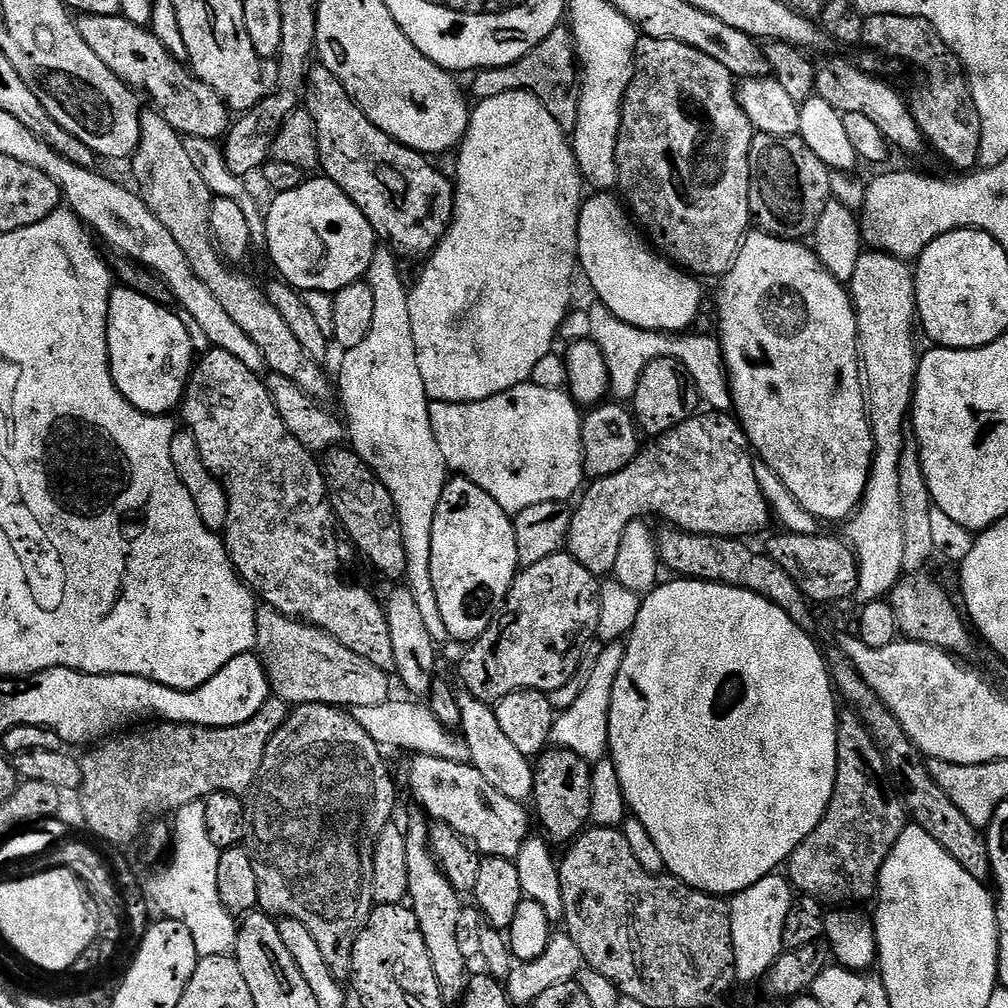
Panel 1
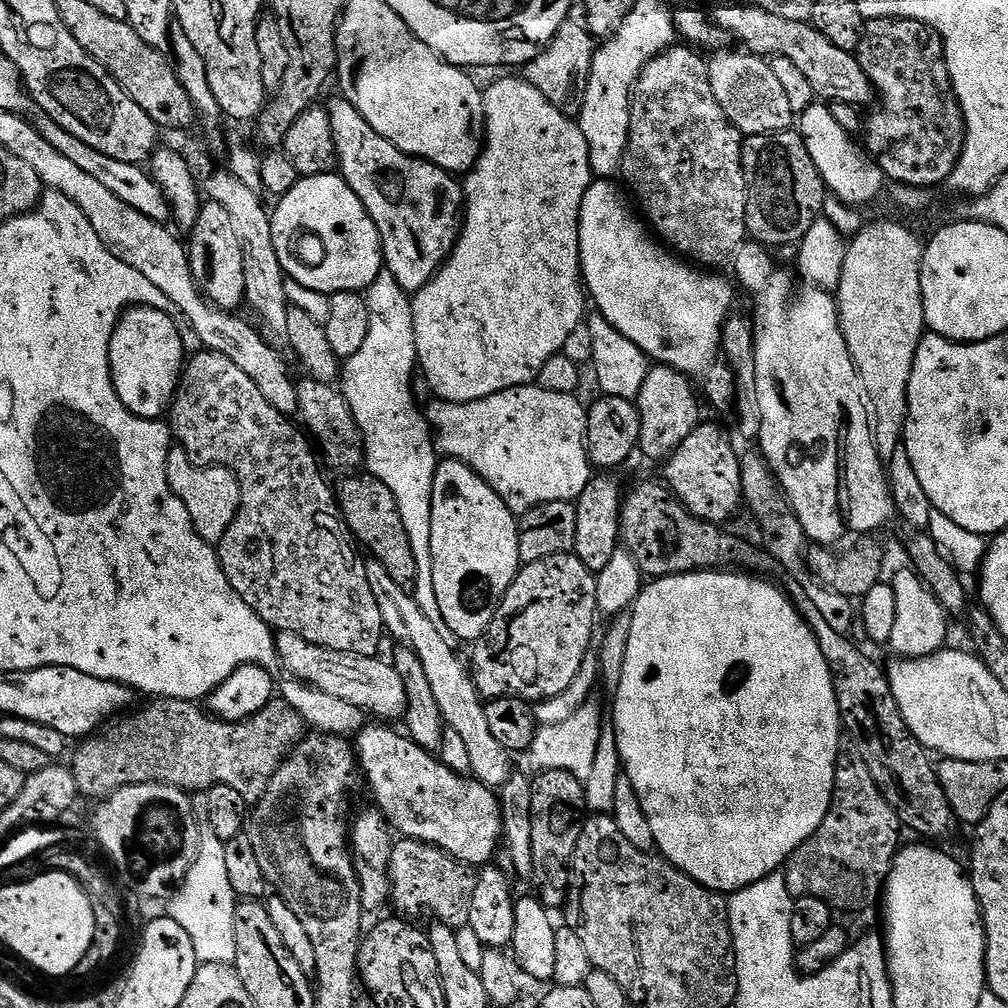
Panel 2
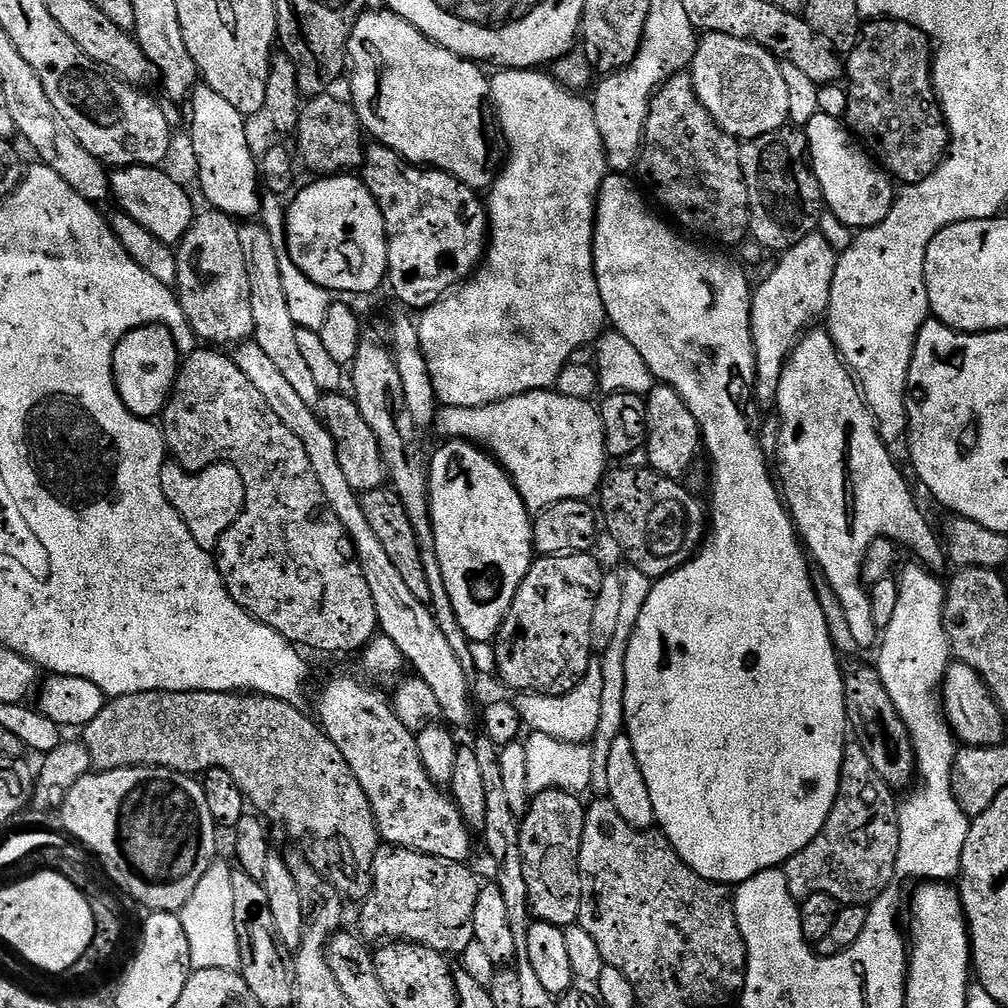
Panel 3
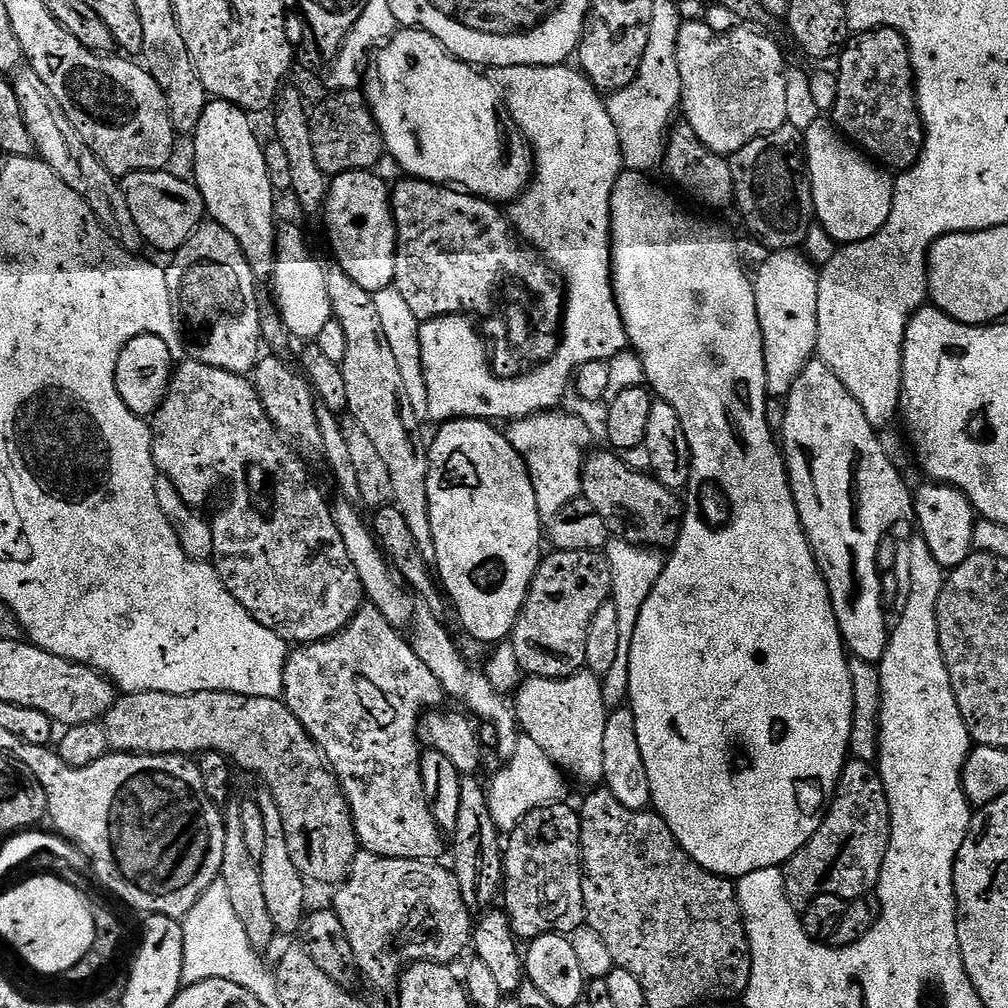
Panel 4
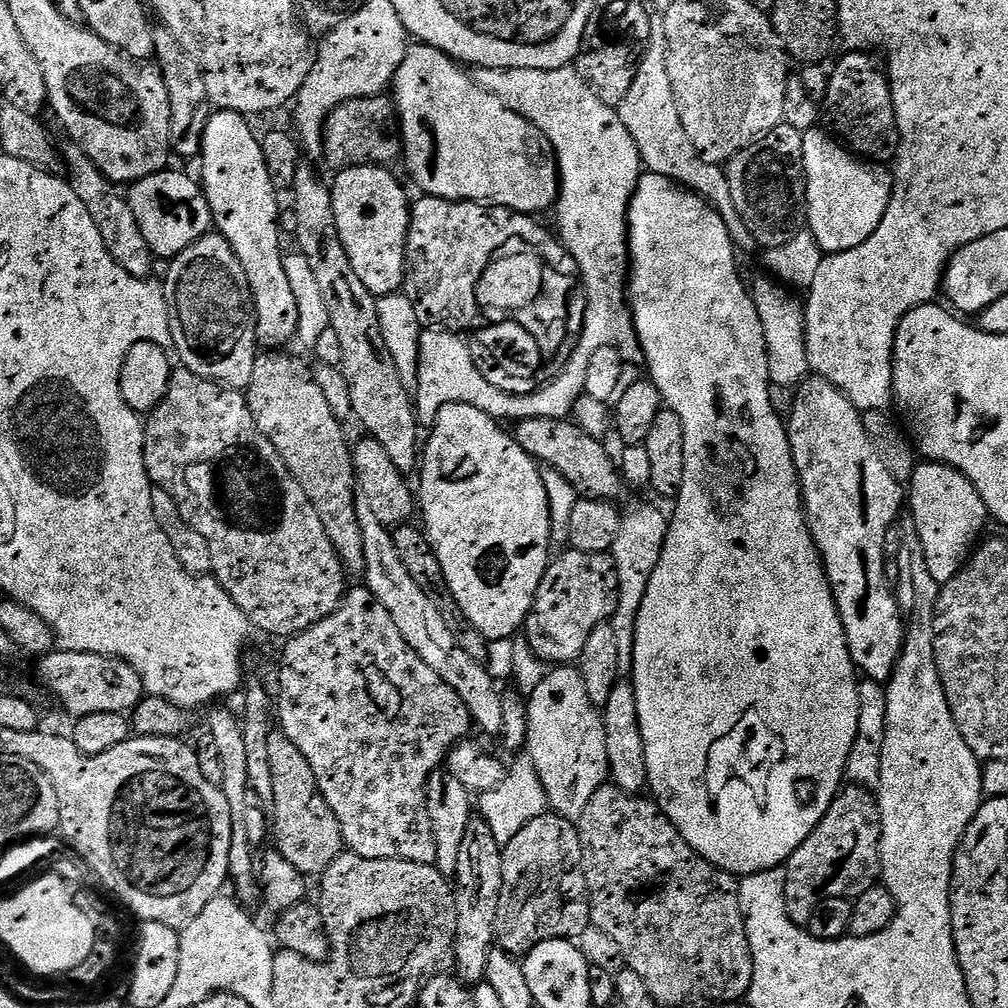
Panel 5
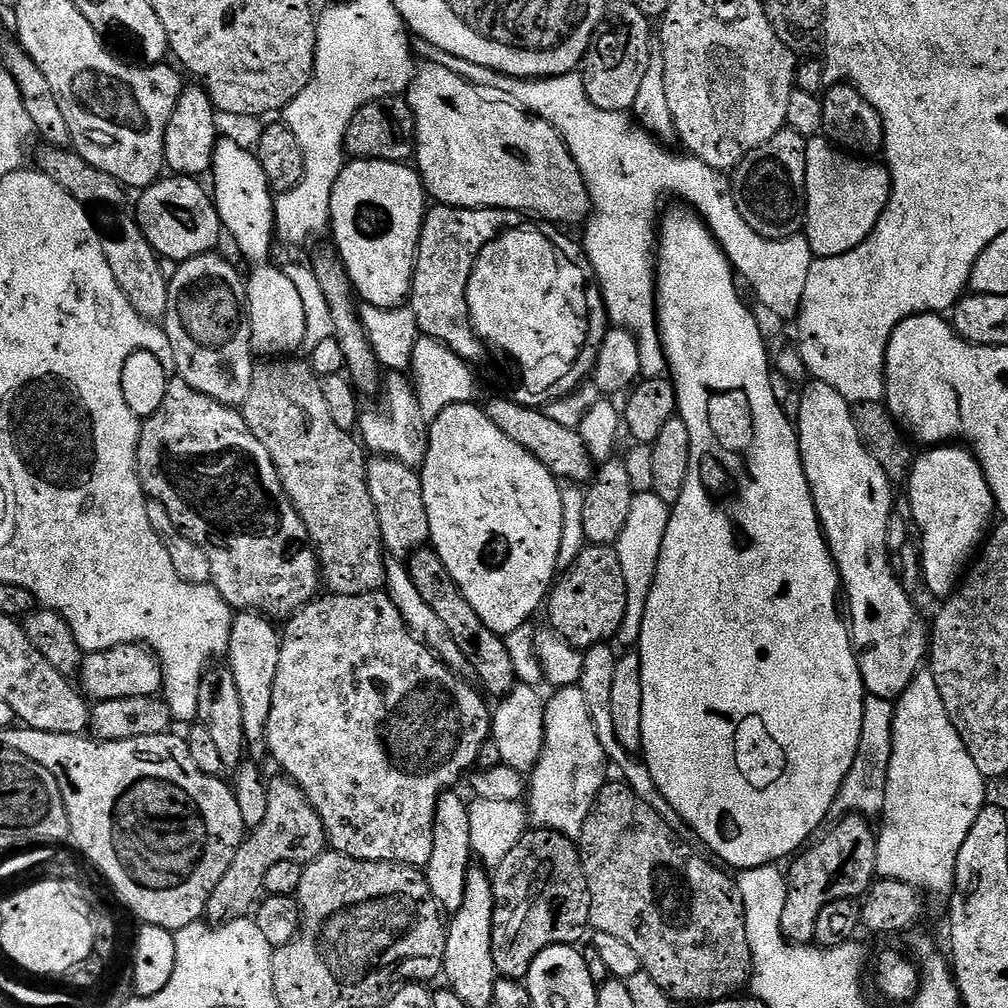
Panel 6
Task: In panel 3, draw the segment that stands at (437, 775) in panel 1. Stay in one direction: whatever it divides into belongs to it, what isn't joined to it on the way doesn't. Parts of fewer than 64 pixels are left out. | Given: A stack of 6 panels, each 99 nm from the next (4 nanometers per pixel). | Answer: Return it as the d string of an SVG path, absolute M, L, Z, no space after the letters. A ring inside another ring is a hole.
M340 676L332 680L320 692L320 705L316 708L315 715L324 733L342 750L342 758L354 770L354 778L358 778L358 786L366 792L370 806L374 812L376 825L380 831L380 839L385 845L393 848L409 848L439 860L464 862L472 852L470 829L455 803L441 789L433 783L426 774L416 749L416 737L402 722L398 722L396 711L392 708L391 699L384 696L376 688L367 688L360 680L352 676Z

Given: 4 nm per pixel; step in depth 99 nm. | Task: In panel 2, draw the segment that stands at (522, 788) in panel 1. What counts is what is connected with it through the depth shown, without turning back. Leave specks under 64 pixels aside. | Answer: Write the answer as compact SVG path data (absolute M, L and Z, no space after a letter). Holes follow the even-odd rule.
M369 559L366 563L366 578L370 578L370 590L374 590L374 598L378 598L378 610L382 610L384 626L389 637L397 641L397 645L414 650L426 670L426 678L430 681L430 690L434 690L434 699L438 701L438 710L442 714L447 727L458 730L470 753L470 772L481 784L498 790L512 777L513 757L503 748L501 742L494 738L486 718L486 708L482 697L476 691L476 683L472 681L469 669L456 657L454 649L448 645L449 637L418 610L418 602L411 592L402 590L394 578L390 578L386 566L382 562Z

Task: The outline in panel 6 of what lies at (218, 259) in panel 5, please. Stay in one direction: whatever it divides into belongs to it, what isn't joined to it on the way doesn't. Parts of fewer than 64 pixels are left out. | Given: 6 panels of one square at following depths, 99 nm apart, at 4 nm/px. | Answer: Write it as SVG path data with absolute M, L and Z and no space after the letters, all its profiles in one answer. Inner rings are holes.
M216 255L195 256L179 261L177 273L168 281L168 313L163 318L162 327L172 352L172 360L176 363L175 375L185 380L194 390L218 402L240 406L246 394L250 394L254 367L248 321L248 285L242 272L240 276L239 270L230 261Z

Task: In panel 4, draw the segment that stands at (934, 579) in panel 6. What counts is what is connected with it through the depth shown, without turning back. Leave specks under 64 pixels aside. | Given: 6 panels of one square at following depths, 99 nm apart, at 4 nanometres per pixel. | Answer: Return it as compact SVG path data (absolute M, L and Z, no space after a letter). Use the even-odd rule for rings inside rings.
M924 482L920 489L915 489L914 520L920 523L919 535L924 537L926 546L930 546L930 554L934 554L934 559L945 570L954 569L966 562L966 558L973 552L972 539L977 519L966 494L948 484Z

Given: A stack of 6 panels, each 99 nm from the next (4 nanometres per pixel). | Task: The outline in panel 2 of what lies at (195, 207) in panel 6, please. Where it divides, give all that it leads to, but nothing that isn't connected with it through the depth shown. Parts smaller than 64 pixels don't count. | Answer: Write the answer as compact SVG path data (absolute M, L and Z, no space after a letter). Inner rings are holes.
M37 111L35 115L34 123L37 130L42 134L42 138L46 138L46 142L50 142L50 146L54 146L54 150L58 150L58 154L66 154L66 158L70 158L70 162L76 163L83 172L92 175L96 181L102 182L102 186L106 186L106 190L111 190L118 198L122 198L122 202L126 202L126 206L134 206L134 210L138 210L138 214L146 214L146 218L159 224L164 224L169 219L170 213L164 191L160 189L160 184L156 179L141 165L118 162L118 158L109 158L106 154L102 154L102 150L94 150L94 146L86 146L86 142L74 138L74 134L70 134L62 126L58 126L58 122L51 120L45 112Z

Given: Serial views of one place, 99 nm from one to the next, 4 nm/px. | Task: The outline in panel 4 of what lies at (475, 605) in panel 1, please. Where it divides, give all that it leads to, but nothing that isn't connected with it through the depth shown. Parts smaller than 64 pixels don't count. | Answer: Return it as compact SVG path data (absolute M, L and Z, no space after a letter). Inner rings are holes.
M449 420L447 424L435 429L436 437L430 440L428 448L428 493L430 494L430 530L434 530L434 554L436 555L435 575L446 593L454 612L460 615L460 624L467 635L472 636L481 645L496 646L507 641L512 635L512 627L516 625L518 614L528 597L534 574L540 569L542 551L540 552L540 536L542 540L542 523L540 521L538 501L535 497L535 486L523 458L508 441L507 435L500 432L495 423L486 420Z

